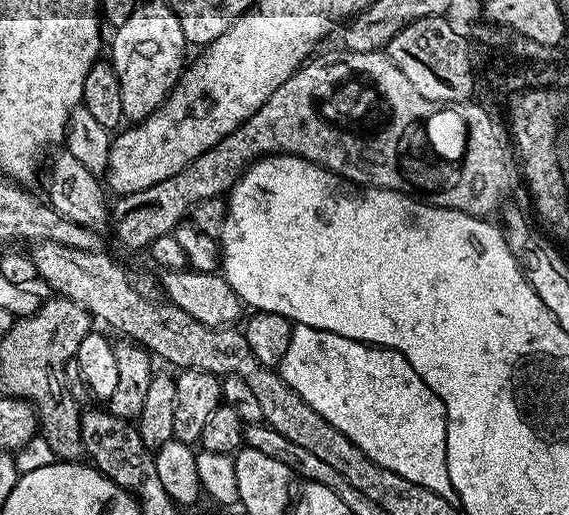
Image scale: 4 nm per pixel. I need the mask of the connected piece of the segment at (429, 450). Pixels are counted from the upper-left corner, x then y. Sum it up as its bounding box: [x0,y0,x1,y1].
[280,324,454,498]

